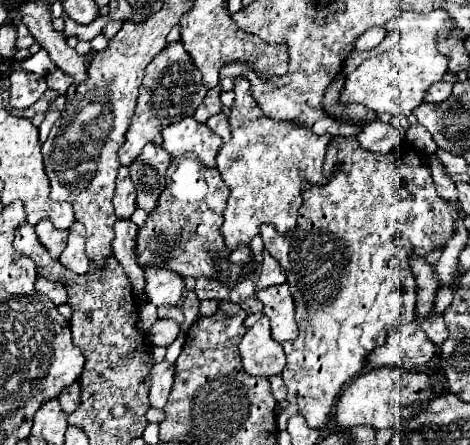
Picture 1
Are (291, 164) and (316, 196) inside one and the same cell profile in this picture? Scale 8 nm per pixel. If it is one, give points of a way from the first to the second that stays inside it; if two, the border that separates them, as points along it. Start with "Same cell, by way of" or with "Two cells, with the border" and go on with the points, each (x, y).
Two cells, with the border (294, 229), (296, 228), (297, 216), (303, 203), (302, 185), (308, 182), (312, 183), (312, 185), (324, 186), (328, 183)

